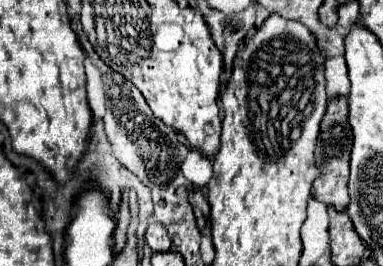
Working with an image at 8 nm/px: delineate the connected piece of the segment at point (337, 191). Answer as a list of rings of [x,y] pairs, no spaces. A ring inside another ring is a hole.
[[[347,95],[329,99],[327,113],[321,121],[321,131],[317,139],[315,159],[321,169],[321,175],[315,179],[315,199],[333,205],[337,211],[343,211],[349,203],[349,191],[347,191],[347,179],[349,179],[349,157],[351,157],[351,125],[349,125],[349,105]]]

